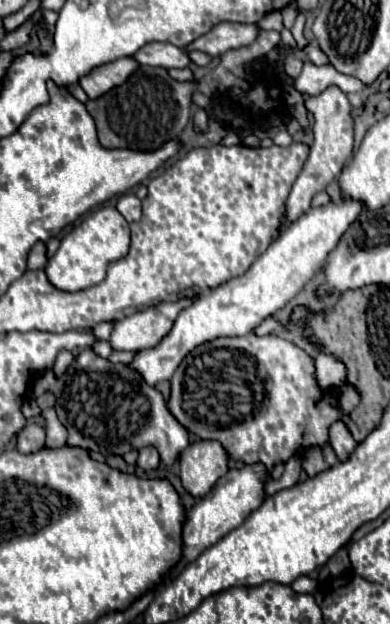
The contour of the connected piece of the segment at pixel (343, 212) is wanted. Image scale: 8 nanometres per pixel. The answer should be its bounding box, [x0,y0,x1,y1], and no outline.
[131,202,363,386]

